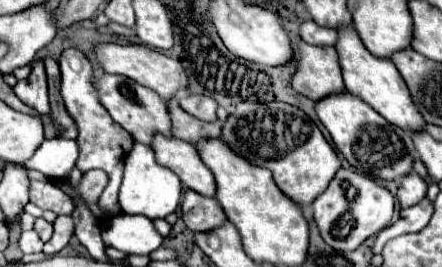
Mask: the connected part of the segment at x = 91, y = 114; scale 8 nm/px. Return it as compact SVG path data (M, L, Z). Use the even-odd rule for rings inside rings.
M68 48L62 52L60 56L60 72L62 72L62 98L64 104L68 108L68 112L72 114L72 118L78 124L78 144L80 144L80 156L76 166L82 172L88 172L90 168L100 168L108 174L108 184L100 196L100 206L104 212L108 214L120 214L120 204L118 204L118 188L122 182L122 164L126 154L132 150L132 136L120 126L116 124L110 114L106 112L106 108L98 102L98 96L94 94L94 76L92 76L92 64L88 62L88 58L76 50L76 48Z

